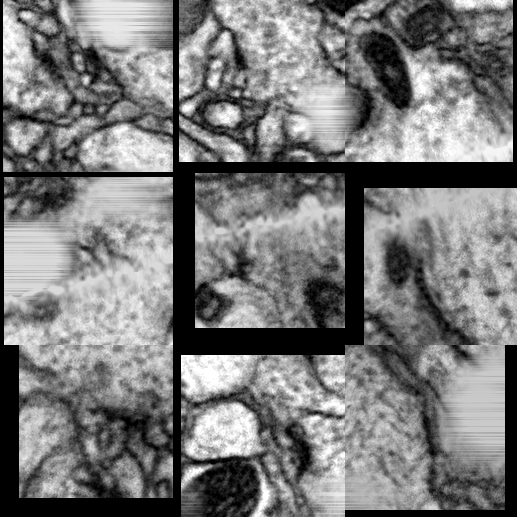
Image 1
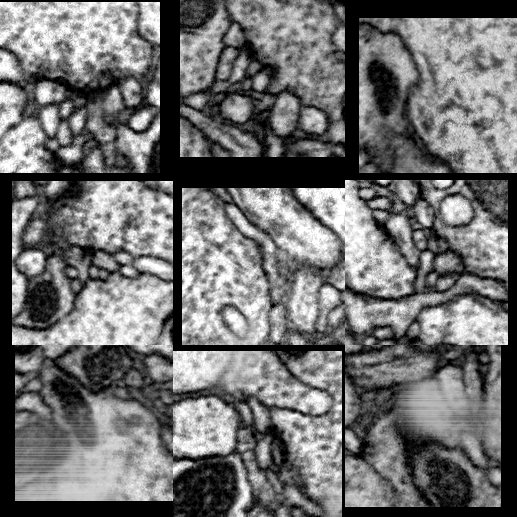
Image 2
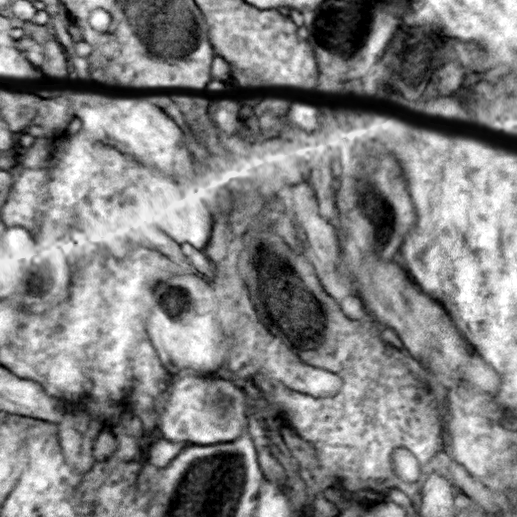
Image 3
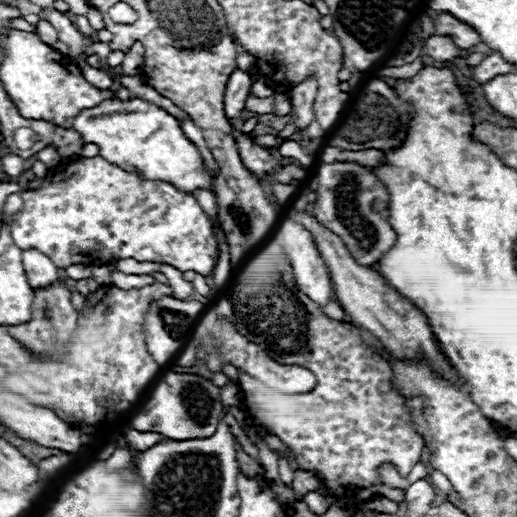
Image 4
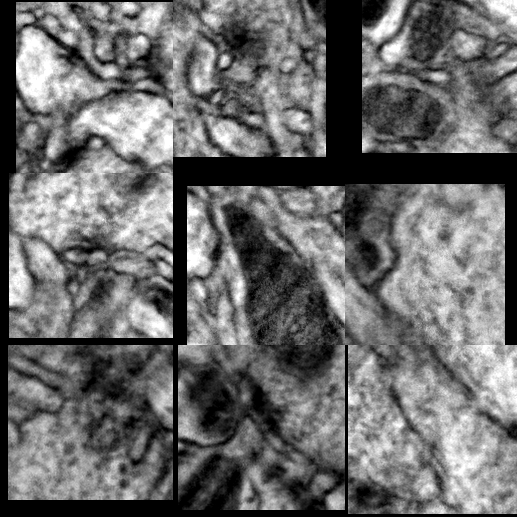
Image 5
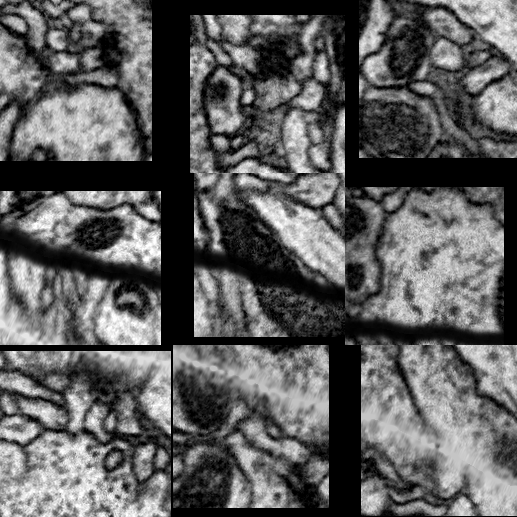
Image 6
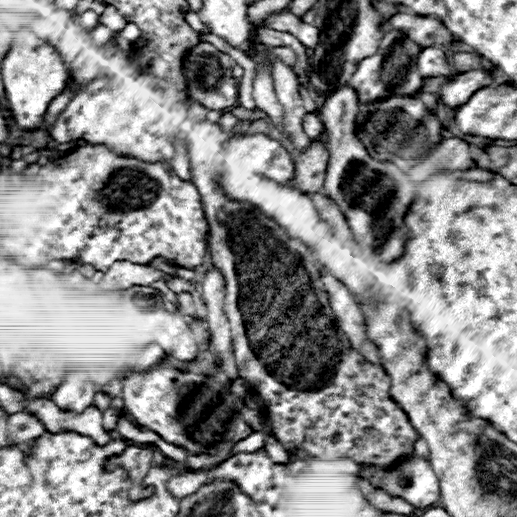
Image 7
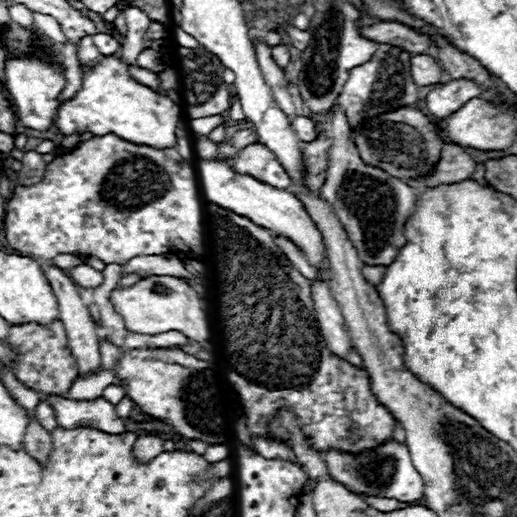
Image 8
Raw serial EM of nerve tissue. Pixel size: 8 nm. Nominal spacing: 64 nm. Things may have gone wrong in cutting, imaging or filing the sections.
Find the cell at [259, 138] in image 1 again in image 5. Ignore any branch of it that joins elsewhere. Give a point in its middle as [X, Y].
[277, 49]

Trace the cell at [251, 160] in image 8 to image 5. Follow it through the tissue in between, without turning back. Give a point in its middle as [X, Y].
[235, 140]

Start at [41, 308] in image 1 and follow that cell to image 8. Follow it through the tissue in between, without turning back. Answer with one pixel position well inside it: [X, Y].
[46, 364]

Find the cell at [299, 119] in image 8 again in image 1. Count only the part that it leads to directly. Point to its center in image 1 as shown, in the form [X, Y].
[300, 129]

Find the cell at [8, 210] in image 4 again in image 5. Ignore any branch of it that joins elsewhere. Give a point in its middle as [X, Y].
[17, 182]

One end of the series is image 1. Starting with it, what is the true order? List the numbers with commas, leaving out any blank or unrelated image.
1, 2, 3, 4, 5, 6, 7, 8

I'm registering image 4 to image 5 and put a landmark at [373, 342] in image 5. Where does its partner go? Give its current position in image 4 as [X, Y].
[373, 322]

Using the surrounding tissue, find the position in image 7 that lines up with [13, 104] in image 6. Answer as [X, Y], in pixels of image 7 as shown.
[55, 106]

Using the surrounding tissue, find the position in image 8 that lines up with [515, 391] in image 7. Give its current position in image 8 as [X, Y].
[497, 391]

